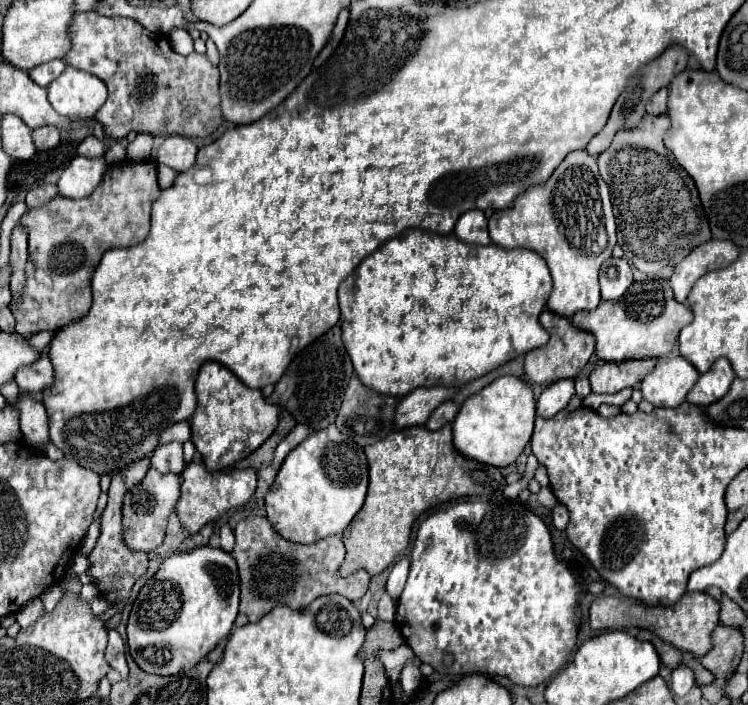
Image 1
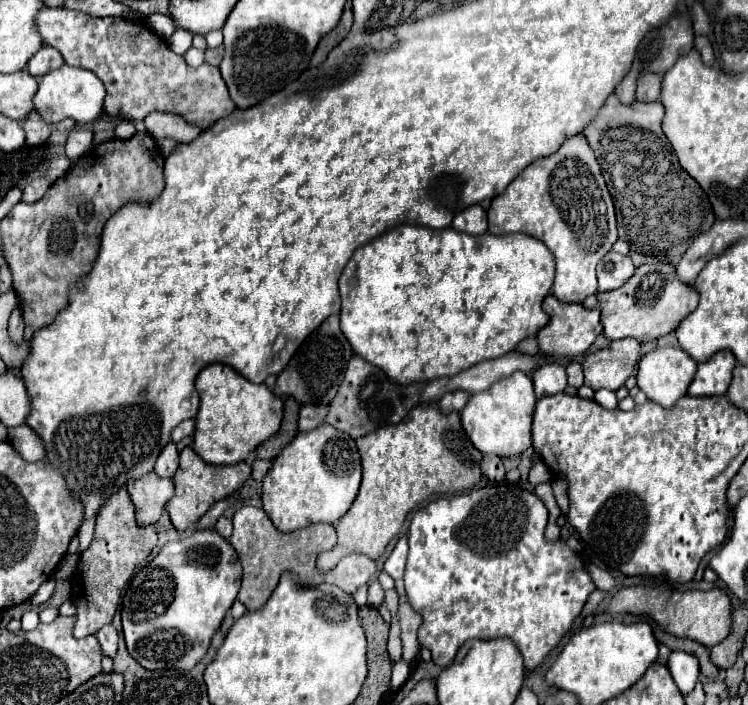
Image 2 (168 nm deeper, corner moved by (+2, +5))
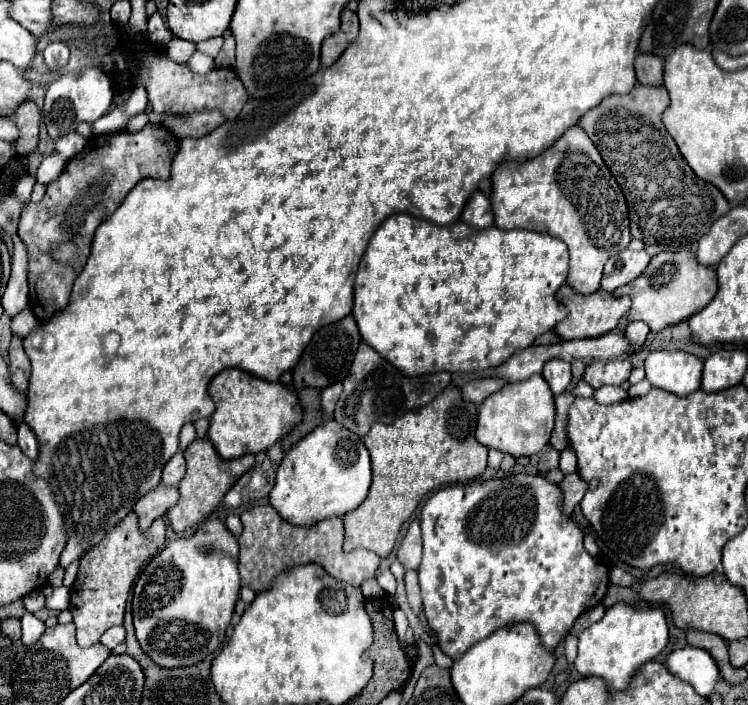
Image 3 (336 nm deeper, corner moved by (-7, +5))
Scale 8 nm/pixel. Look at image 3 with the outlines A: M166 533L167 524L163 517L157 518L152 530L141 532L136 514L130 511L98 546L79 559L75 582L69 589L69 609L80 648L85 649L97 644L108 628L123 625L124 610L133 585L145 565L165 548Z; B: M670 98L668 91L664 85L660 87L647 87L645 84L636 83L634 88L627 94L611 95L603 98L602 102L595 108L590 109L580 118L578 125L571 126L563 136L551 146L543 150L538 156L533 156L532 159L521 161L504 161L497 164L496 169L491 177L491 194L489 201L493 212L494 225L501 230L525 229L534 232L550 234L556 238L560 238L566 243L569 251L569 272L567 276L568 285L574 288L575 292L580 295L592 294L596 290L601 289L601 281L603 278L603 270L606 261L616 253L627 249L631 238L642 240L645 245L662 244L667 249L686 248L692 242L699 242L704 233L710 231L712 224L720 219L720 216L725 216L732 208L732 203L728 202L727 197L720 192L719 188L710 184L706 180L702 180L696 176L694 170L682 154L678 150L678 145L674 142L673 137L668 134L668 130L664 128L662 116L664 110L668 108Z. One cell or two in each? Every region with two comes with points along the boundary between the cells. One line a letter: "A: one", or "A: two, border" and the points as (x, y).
A: one
B: two, border (578, 125), (599, 152), (606, 167), (623, 193), (628, 211), (628, 225), (631, 237)

